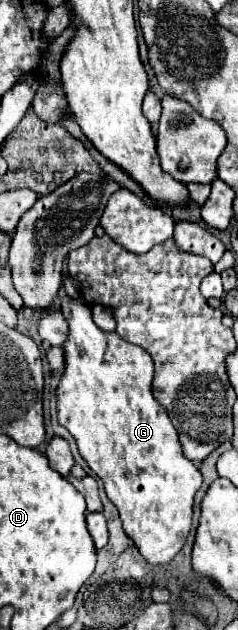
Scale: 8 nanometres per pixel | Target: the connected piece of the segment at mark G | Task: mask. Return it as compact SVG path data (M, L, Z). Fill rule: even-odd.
M64 295L62 315L70 325L70 333L64 345L66 369L56 389L58 421L76 439L78 451L90 469L104 481L106 495L116 505L122 527L138 547L140 555L150 565L170 563L190 533L194 495L202 485L202 475L198 467L182 455L176 429L170 423L164 407L152 395L154 363L150 355L142 351L142 347L134 347L132 343L118 339L116 333L104 333L98 329L86 301L74 301L72 297Z

